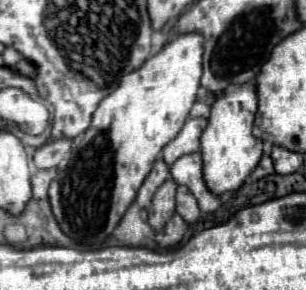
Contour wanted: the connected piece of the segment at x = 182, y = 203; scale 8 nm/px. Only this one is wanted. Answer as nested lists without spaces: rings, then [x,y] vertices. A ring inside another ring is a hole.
[[[180,185],[178,195],[176,195],[176,213],[186,221],[186,223],[196,223],[200,219],[200,207],[198,201],[192,197],[190,189]]]

